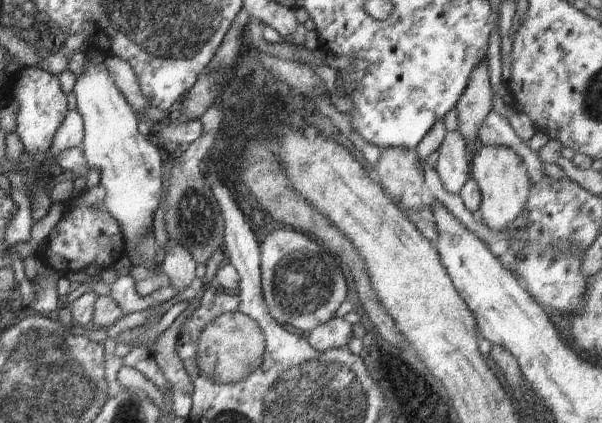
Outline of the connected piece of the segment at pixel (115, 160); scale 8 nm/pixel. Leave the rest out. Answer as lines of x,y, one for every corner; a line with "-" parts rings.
88,47
85,53
83,72
76,78
73,92
76,97
77,110
83,117
84,135
80,145
89,169
100,171
99,185
104,187
106,195
103,206
108,213
119,223
123,238
127,243
128,251
146,236
152,234
154,212
158,209
162,195
162,169
161,165
166,156
166,151
157,144
152,137
143,136
138,132
140,119
126,101
122,92
116,87
104,62
94,62
86,56
96,51

